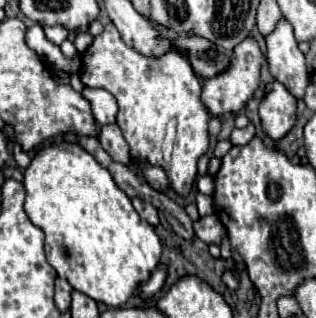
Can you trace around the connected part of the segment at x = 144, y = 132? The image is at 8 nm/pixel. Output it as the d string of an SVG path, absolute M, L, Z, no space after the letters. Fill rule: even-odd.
M107 24L83 54L79 78L85 86L105 88L115 96L119 104L117 124L129 144L131 160L161 166L171 180L171 188L177 194L187 196L197 174L197 160L209 148L209 114L203 110L201 102L203 78L195 78L195 72L187 62L187 54L183 54L177 46L171 46L171 50L159 58L143 56L121 40L113 24ZM169 132L173 134L173 142L171 156L165 160L163 144Z

